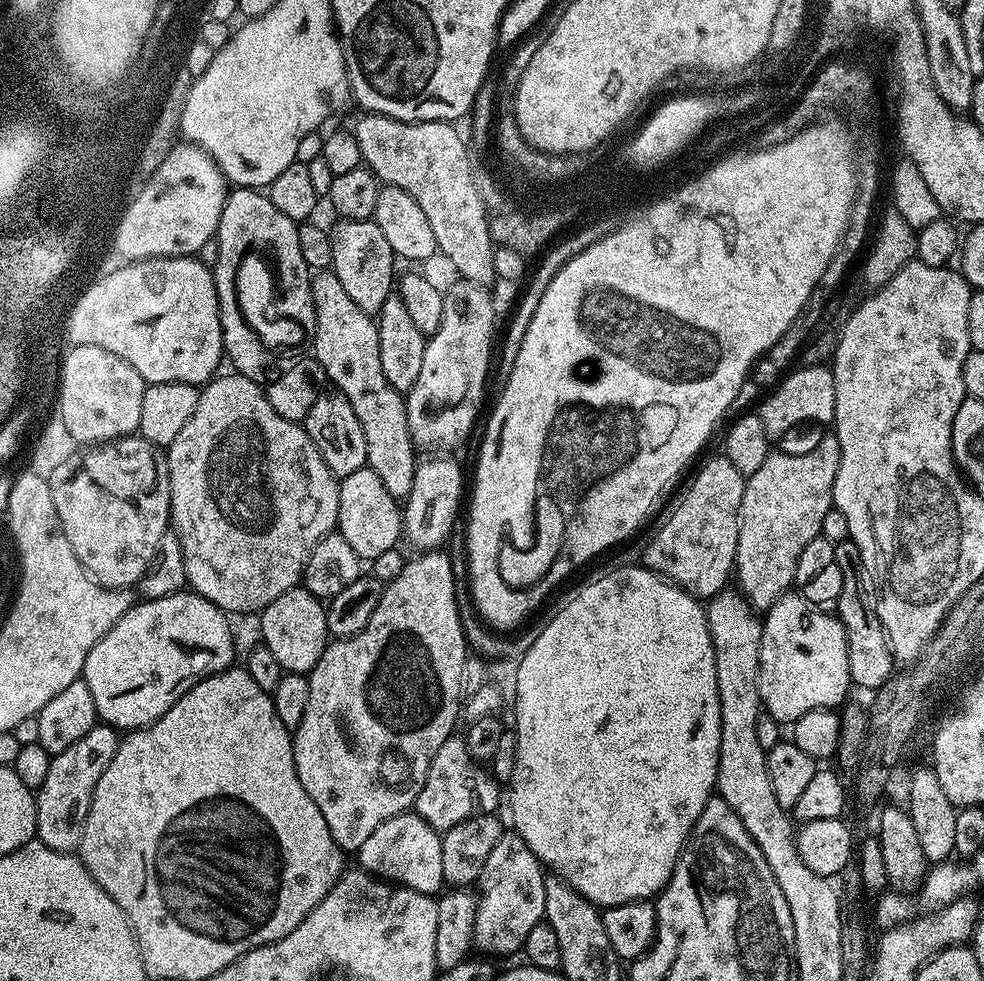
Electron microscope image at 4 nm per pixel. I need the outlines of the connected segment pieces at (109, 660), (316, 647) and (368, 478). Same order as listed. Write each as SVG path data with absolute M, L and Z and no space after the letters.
M191 590L133 603L115 626L92 647L90 654L86 654L82 679L90 694L94 694L97 717L117 730L146 728L162 718L166 710L170 710L178 698L182 698L182 694L189 692L199 680L233 667L236 644L232 641L228 620L221 608Z
M303 586L286 590L278 598L274 598L274 602L267 604L264 611L259 613L258 620L260 620L259 639L267 644L270 654L274 654L274 658L278 658L281 669L304 674L315 666L318 658L322 658L328 627L326 608L317 596L310 594Z
M370 467L354 470L354 474L340 480L338 490L338 518L336 528L350 542L354 554L360 556L361 561L374 561L380 554L397 547L402 540L402 508L397 497L382 486L382 478L374 474Z

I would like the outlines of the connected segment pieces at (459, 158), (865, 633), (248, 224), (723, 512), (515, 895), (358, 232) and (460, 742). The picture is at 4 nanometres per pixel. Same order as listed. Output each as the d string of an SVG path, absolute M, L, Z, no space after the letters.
M366 114L354 127L354 135L359 143L361 159L379 181L391 187L406 190L422 207L429 219L430 230L434 233L439 253L446 256L455 270L465 281L488 286L496 280L493 254L495 247L489 234L489 217L486 202L476 194L476 190L488 190L488 180L484 178L486 166L483 161L472 160L456 126L449 121L425 120L402 121L388 116Z
M851 538L838 542L835 546L834 568L835 571L840 571L840 597L836 600L834 612L840 617L846 634L850 678L855 687L875 690L882 686L894 671L892 647L888 644L888 635L885 634L884 627L881 626L875 611L870 607L869 597L868 600L864 597L865 581L862 579L864 567L862 554L858 554L858 546Z
M233 187L224 200L224 209L220 215L220 221L216 227L216 239L219 245L219 257L214 267L216 278L216 297L220 303L220 325L222 326L222 338L224 339L224 356L233 364L235 371L241 376L260 382L264 376L264 360L266 353L262 346L256 346L256 342L250 340L248 328L238 318L234 296L228 296L232 292L232 274L236 268L236 262L242 254L242 250L254 242L254 240L270 240L274 242L274 254L280 262L280 284L284 298L284 308L290 316L300 320L308 330L316 330L316 311L312 301L312 276L306 258L302 258L302 250L298 247L297 221L286 218L278 206L263 191L254 188Z
M723 454L712 456L696 472L696 477L688 484L684 497L676 504L676 509L668 516L668 521L652 536L652 541L642 548L642 564L656 575L664 577L671 584L678 585L683 592L697 598L711 598L725 591L724 584L733 575L736 566L738 546L738 522L744 493L745 477Z
M515 830L505 831L498 838L486 866L478 881L480 896L476 906L476 916L472 919L471 943L488 956L512 956L521 951L526 942L526 934L534 930L544 920L546 910L546 872L540 860L526 846L526 842Z
M341 219L336 223L340 224L331 225L330 228L330 235L332 237L332 267L330 270L336 275L338 282L342 282L346 294L350 294L350 299L353 300L354 306L358 306L358 310L362 310L366 315L373 318L379 317L386 298L393 295L394 292L394 277L397 275L396 264L398 265L398 257L392 251L390 242L386 242L382 230L378 230L375 219Z
M461 735L448 736L446 742L439 747L438 754L431 760L430 772L414 805L415 813L435 830L445 832L473 813L476 795L484 800L485 813L495 813L499 804L501 807L501 783L472 755L467 741Z

